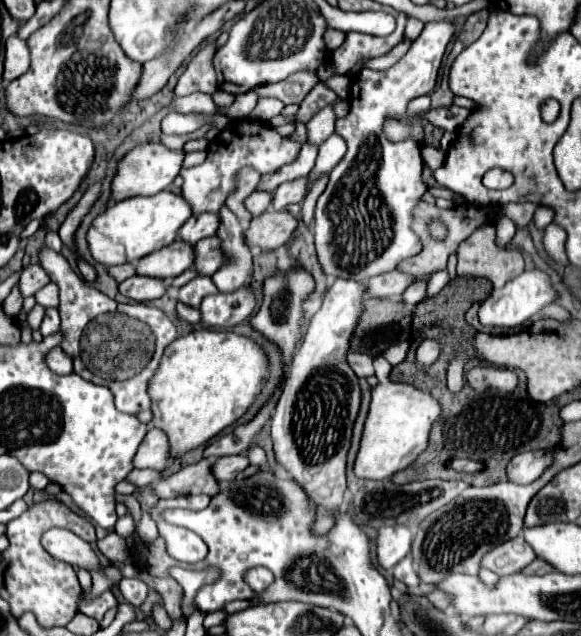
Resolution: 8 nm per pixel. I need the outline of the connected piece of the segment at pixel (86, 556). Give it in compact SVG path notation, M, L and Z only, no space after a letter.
M51 528L41 538L43 548L61 562L67 562L75 568L83 568L87 572L103 570L95 550L89 546L89 542L81 540L77 534L67 532L65 528Z

